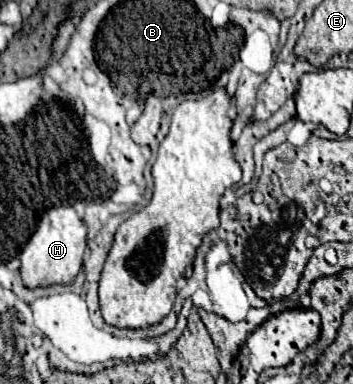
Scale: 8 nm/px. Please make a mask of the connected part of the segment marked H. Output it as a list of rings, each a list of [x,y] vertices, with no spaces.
[[[71,205],[53,207],[43,213],[37,231],[23,247],[21,259],[21,277],[23,285],[29,289],[47,287],[47,285],[69,285],[75,281],[83,265],[83,253],[87,247],[87,227],[77,217]]]

